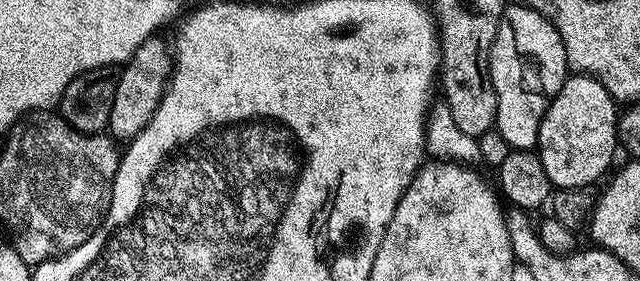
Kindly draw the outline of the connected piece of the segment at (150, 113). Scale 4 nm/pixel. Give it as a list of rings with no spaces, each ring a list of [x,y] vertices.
[[[160,37],[147,39],[132,58],[123,64],[119,72],[118,93],[114,93],[114,109],[110,109],[110,121],[107,125],[107,130],[117,140],[131,141],[152,120],[164,96],[164,89],[170,82],[173,66],[174,59],[170,54],[169,44],[167,47]]]

